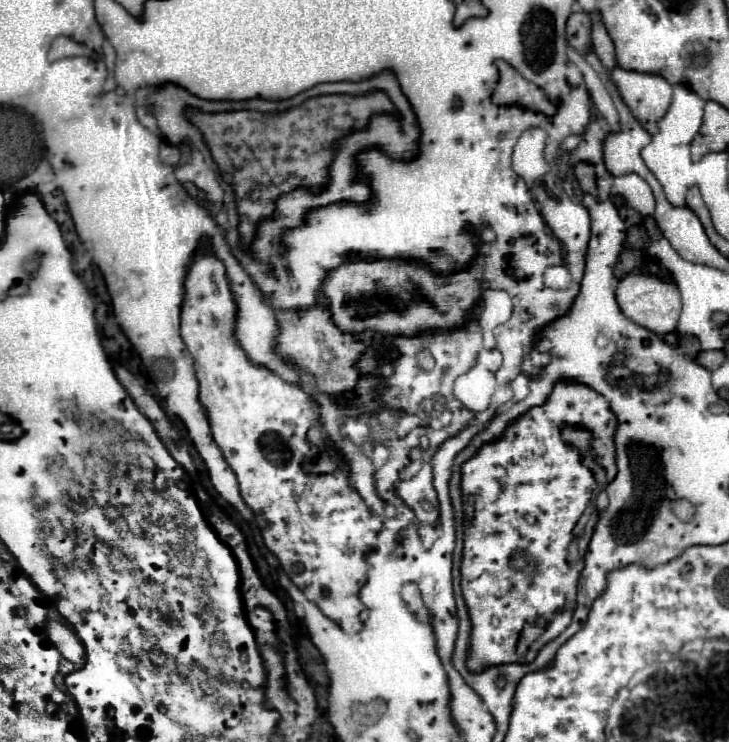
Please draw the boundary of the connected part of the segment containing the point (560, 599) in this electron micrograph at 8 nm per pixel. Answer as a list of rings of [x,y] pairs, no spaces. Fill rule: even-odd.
[[[557,382],[555,384],[555,388],[553,388],[553,392],[551,392],[551,396],[549,396],[549,400],[543,404],[543,406],[537,406],[537,408],[531,408],[529,412],[525,412],[517,422],[513,422],[507,430],[505,430],[505,434],[503,434],[503,438],[499,440],[499,442],[493,442],[491,446],[483,446],[469,462],[465,462],[463,464],[463,476],[461,476],[461,490],[463,490],[463,510],[465,510],[465,522],[467,522],[467,528],[469,530],[465,530],[465,550],[463,550],[463,564],[461,564],[461,588],[463,588],[463,596],[465,596],[465,602],[467,602],[467,608],[469,608],[469,614],[471,614],[471,624],[473,624],[473,632],[471,632],[471,658],[467,660],[467,662],[471,662],[471,670],[483,670],[483,666],[499,666],[499,664],[509,664],[509,662],[533,662],[535,660],[535,656],[537,656],[537,652],[547,644],[547,642],[551,642],[553,638],[557,638],[571,623],[572,615],[576,607],[576,596],[577,596],[577,587],[579,576],[584,568],[584,554],[585,548],[587,548],[587,544],[589,544],[589,538],[587,536],[591,536],[591,530],[583,530],[581,532],[581,544],[579,544],[579,562],[577,564],[569,564],[567,562],[567,548],[569,548],[569,542],[575,538],[575,526],[577,526],[577,522],[579,522],[579,518],[583,516],[583,512],[585,512],[585,508],[589,506],[589,502],[591,502],[591,492],[595,490],[595,478],[593,478],[593,474],[591,474],[591,470],[587,470],[583,464],[581,464],[581,460],[579,460],[579,454],[577,454],[577,450],[575,448],[571,448],[571,446],[567,446],[567,444],[563,444],[563,440],[561,440],[561,426],[563,424],[575,424],[575,426],[579,426],[579,428],[587,428],[589,432],[593,432],[593,450],[597,448],[597,458],[599,458],[599,464],[601,464],[601,468],[607,472],[607,476],[615,476],[615,472],[617,472],[617,468],[615,468],[615,446],[613,446],[613,434],[615,434],[615,428],[617,428],[617,420],[615,420],[615,414],[611,412],[611,408],[609,408],[609,402],[601,396],[601,394],[597,394],[595,390],[591,390],[589,386],[583,386],[583,384],[575,384],[575,382]],[[525,562],[529,562],[529,566],[533,568],[533,574],[529,574],[527,572],[527,566],[525,566]],[[535,622],[543,622],[543,624],[539,624],[543,630],[541,630],[541,636],[537,638],[537,640],[533,640],[531,644],[529,644],[529,648],[527,648],[527,652],[521,652],[521,650],[517,650],[517,646],[519,646],[519,640],[521,640],[521,634],[523,634],[523,628],[525,628],[525,624],[535,624]]]

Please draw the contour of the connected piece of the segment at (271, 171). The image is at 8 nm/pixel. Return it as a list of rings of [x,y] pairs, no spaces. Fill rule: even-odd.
[[[371,92],[365,96],[317,96],[279,114],[249,110],[205,114],[189,110],[187,118],[203,132],[223,180],[235,190],[237,212],[241,216],[239,232],[247,246],[253,240],[255,226],[273,214],[279,194],[297,186],[309,186],[319,192],[327,184],[327,166],[333,158],[333,142],[345,136],[351,128],[365,128],[369,116],[377,112],[395,112],[395,106],[385,92]]]

